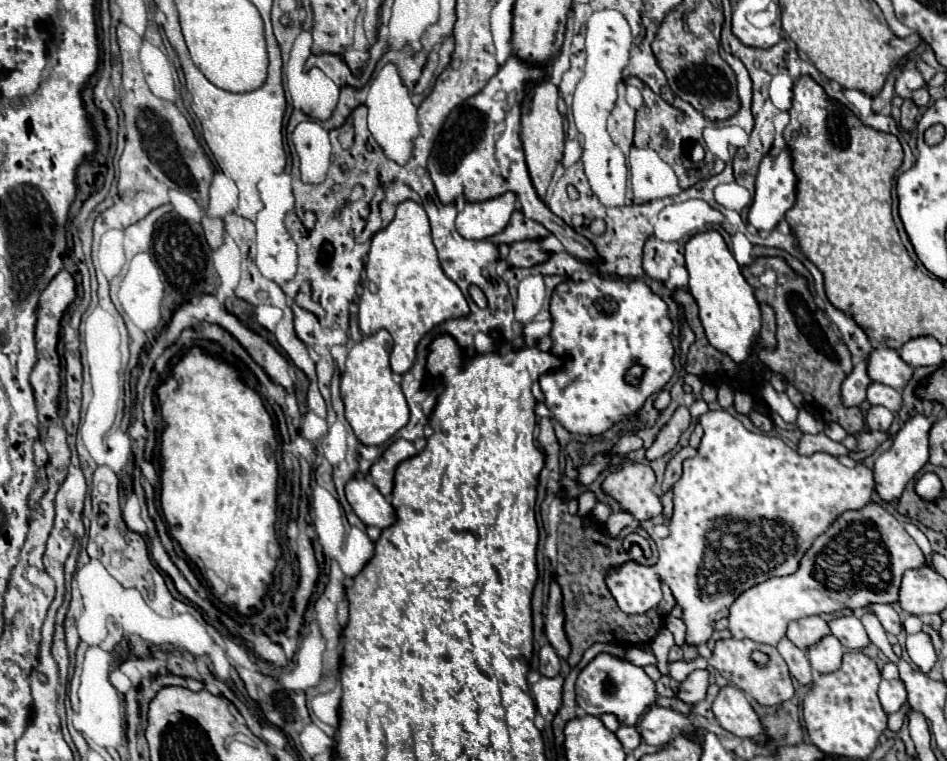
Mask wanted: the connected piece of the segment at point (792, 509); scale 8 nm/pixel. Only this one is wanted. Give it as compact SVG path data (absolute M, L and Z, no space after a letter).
M724 409L708 411L700 417L700 425L704 427L700 447L694 457L684 461L684 473L672 487L674 515L668 523L670 535L657 540L658 563L654 567L636 567L634 561L628 561L612 569L606 579L610 593L624 613L642 614L662 601L662 577L676 603L682 607L686 641L690 643L706 643L712 637L714 623L728 617L728 609L740 593L770 577L796 571L804 551L812 545L812 539L816 539L820 531L826 531L836 515L864 507L864 503L871 500L875 487L873 471L865 465L849 468L828 453L800 455L778 437L748 431Z

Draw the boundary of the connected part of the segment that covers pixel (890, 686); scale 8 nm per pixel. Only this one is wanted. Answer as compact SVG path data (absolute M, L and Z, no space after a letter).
M882 679L880 689L878 689L878 697L880 697L882 709L888 715L896 713L902 707L902 703L906 701L906 687L904 687L904 683L900 679L892 679L892 681Z

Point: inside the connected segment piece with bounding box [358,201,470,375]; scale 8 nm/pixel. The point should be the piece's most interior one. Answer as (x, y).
(405, 291)

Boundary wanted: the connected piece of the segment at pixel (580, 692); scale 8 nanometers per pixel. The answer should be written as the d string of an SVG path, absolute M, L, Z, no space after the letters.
M610 653L596 655L576 679L578 707L590 715L614 713L622 725L636 725L638 719L656 703L656 699L656 683L644 673L644 669Z

